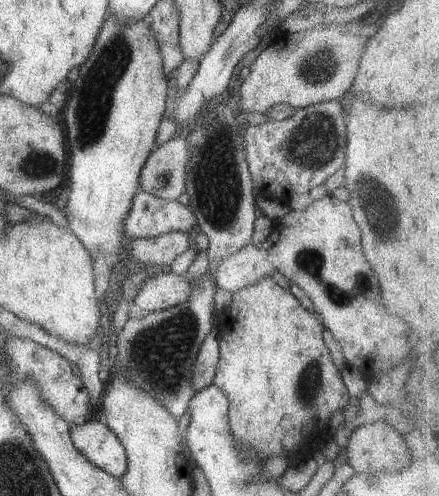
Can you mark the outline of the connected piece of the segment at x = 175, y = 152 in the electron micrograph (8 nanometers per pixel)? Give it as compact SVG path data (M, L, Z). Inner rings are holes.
M183 138L170 139L152 150L139 172L137 191L174 200L184 192L183 174L189 152Z

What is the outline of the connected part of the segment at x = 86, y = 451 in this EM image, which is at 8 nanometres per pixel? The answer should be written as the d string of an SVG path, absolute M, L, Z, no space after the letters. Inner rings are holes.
M87 420L70 429L73 447L90 463L110 476L121 479L126 470L126 456L119 440L105 425Z

